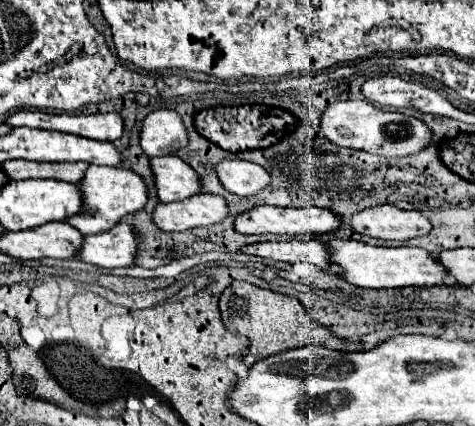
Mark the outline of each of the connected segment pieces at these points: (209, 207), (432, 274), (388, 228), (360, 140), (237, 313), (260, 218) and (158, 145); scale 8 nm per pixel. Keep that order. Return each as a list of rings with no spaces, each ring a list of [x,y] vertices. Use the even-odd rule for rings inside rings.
[[[202,193],[176,203],[160,203],[152,217],[162,231],[186,231],[216,225],[228,215],[228,201],[224,197]]]
[[[328,239],[326,245],[332,251],[332,263],[342,267],[342,275],[348,283],[358,287],[440,287],[440,285],[456,285],[452,277],[448,277],[448,269],[436,261],[436,255],[428,253],[420,247],[372,247],[362,241],[348,239]]]
[[[394,205],[364,209],[352,217],[350,225],[356,233],[384,241],[408,241],[432,231],[432,223],[422,213],[402,211]]]
[[[362,99],[356,101],[336,101],[328,105],[322,115],[322,133],[338,147],[352,147],[372,155],[402,159],[408,155],[418,155],[432,143],[432,129],[416,117],[408,117],[398,111],[380,111],[372,103]]]
[[[234,281],[230,283],[222,297],[220,297],[220,313],[224,319],[224,325],[230,333],[246,335],[250,339],[250,355],[244,357],[244,363],[250,367],[258,359],[298,349],[304,345],[322,345],[338,351],[360,351],[362,345],[358,341],[342,341],[334,337],[328,329],[320,327],[312,317],[308,317],[308,311],[304,305],[290,295],[280,295],[262,287],[256,287],[248,281]]]
[[[260,205],[248,213],[238,215],[234,221],[236,231],[254,233],[274,233],[274,235],[324,235],[334,233],[342,225],[340,217],[332,209],[304,207],[304,209],[284,209]]]
[[[172,109],[152,111],[142,123],[140,145],[148,157],[174,155],[188,145],[188,131],[182,117]]]

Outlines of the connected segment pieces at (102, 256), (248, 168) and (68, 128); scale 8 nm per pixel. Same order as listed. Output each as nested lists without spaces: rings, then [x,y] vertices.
[[[118,223],[114,229],[106,231],[106,233],[98,233],[98,235],[86,235],[84,237],[84,245],[78,253],[78,259],[98,265],[98,267],[132,267],[132,257],[136,255],[136,233],[132,233],[132,225],[130,223]]]
[[[242,159],[234,161],[220,161],[218,167],[218,177],[220,183],[226,187],[226,191],[238,195],[238,197],[250,197],[266,187],[270,187],[272,177],[266,169],[262,169],[256,163],[248,163]]]
[[[18,111],[6,119],[14,127],[36,127],[72,133],[96,141],[118,141],[124,133],[124,119],[118,113],[104,115],[50,115],[42,111]]]

